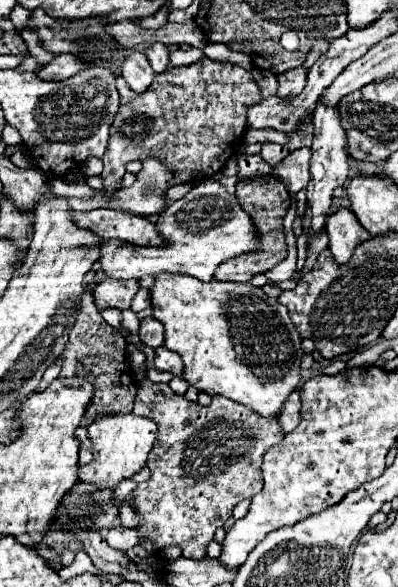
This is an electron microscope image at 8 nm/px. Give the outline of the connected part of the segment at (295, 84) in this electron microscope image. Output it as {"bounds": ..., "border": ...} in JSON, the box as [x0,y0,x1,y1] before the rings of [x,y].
{"bounds":[277,66,307,102],"border":[[[303,66],[279,74],[277,76],[277,82],[279,82],[277,96],[285,102],[285,100],[301,94],[301,90],[305,88],[305,80],[307,80],[307,70]]]}

